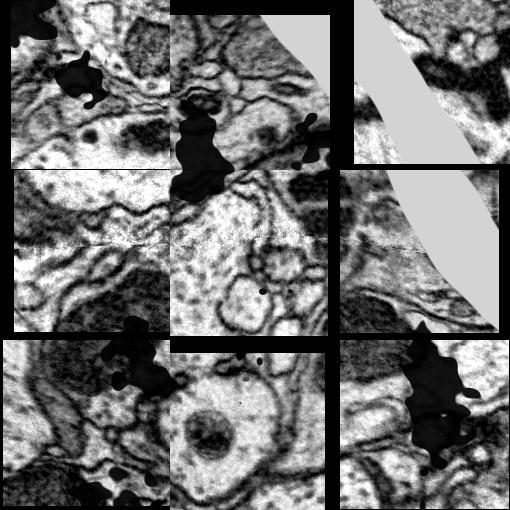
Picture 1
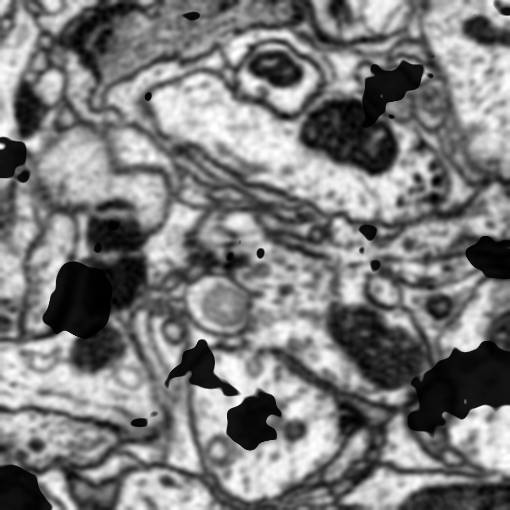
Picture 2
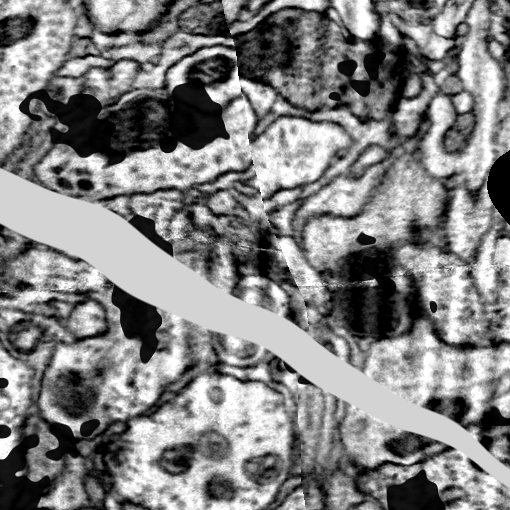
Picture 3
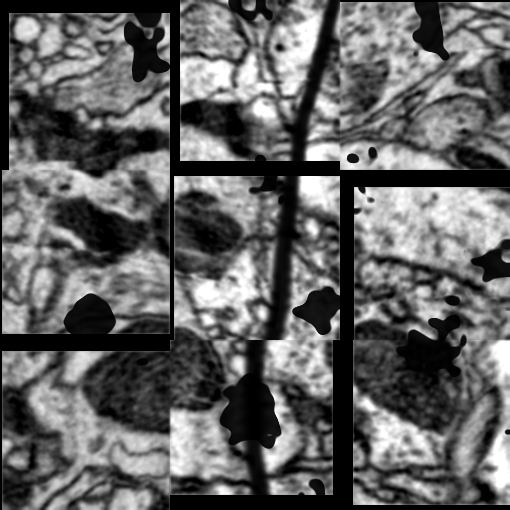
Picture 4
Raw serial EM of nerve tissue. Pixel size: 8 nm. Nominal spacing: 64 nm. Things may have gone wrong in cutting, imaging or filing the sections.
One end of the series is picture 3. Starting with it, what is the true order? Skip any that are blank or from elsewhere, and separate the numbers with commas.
3, 2, 1, 4

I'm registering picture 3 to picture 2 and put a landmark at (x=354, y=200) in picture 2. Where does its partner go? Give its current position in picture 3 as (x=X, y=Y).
(x=148, y=179)

